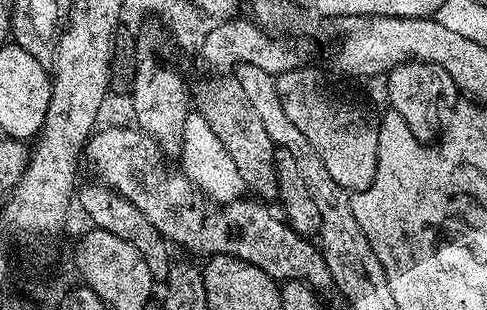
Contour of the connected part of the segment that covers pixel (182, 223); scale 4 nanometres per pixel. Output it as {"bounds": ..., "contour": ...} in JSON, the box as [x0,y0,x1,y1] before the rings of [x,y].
{"bounds":[84,126,333,292],"contour":[[[110,126],[91,134],[84,147],[84,162],[94,169],[93,177],[103,186],[136,204],[136,208],[148,216],[148,224],[152,224],[167,243],[205,256],[227,254],[260,268],[269,278],[305,282],[315,292],[329,291],[333,287],[321,249],[287,226],[277,213],[274,215],[266,207],[269,205],[256,200],[239,200],[217,206],[211,204],[185,174],[175,172],[162,178],[162,149],[143,130],[130,126]]]}

